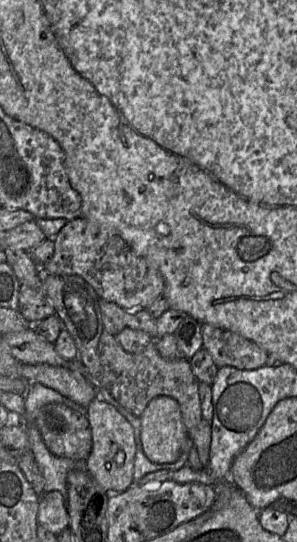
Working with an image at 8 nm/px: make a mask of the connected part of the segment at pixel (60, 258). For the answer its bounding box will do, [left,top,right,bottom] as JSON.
[43,217,165,310]

